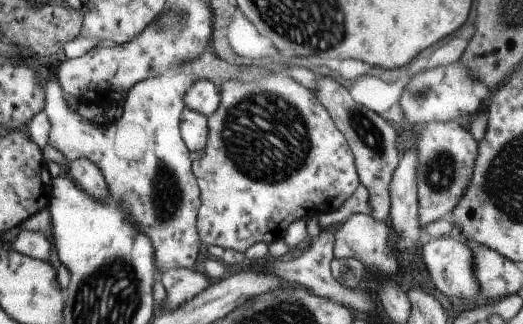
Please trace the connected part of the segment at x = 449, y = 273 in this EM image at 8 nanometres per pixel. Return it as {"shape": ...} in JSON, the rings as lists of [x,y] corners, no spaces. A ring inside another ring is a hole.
{"shape":[[[458,232],[453,237],[437,236],[429,237],[423,241],[421,246],[421,260],[423,266],[429,274],[429,280],[433,287],[445,296],[455,296],[457,298],[478,298],[479,286],[477,280],[473,278],[471,270],[471,250],[467,248],[467,239],[462,237]]]}

